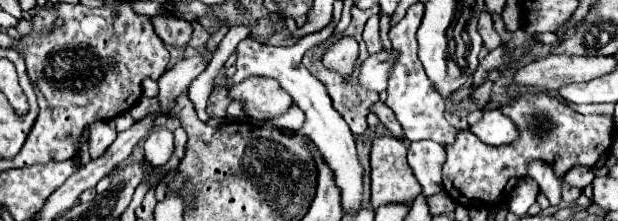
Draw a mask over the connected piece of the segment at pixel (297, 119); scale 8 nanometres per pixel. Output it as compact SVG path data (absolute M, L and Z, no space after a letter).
M293 104L293 108L289 108L289 112L285 112L283 116L275 118L275 120L269 120L271 124L275 126L285 126L285 128L291 128L291 130L299 130L305 122L305 114L301 108L297 108L297 105Z

